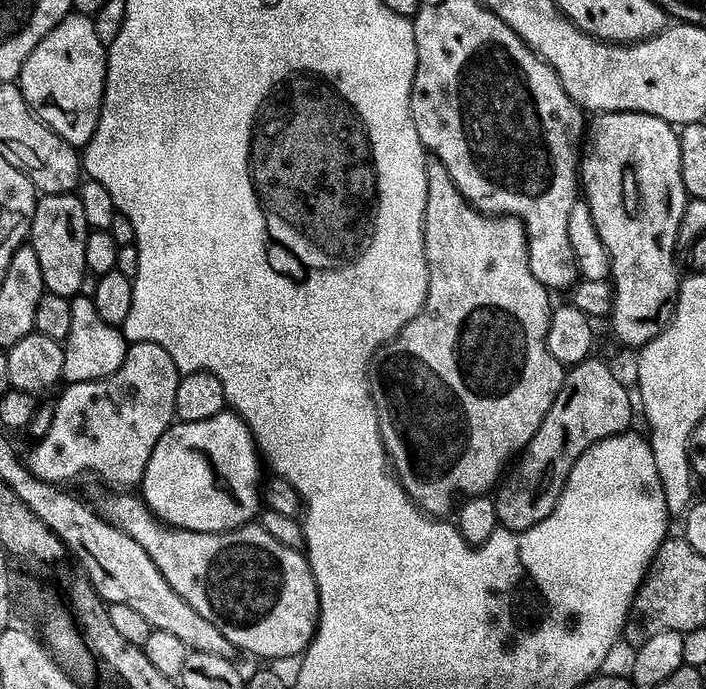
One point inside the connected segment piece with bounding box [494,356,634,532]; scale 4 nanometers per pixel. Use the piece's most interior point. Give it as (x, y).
(591, 405)

